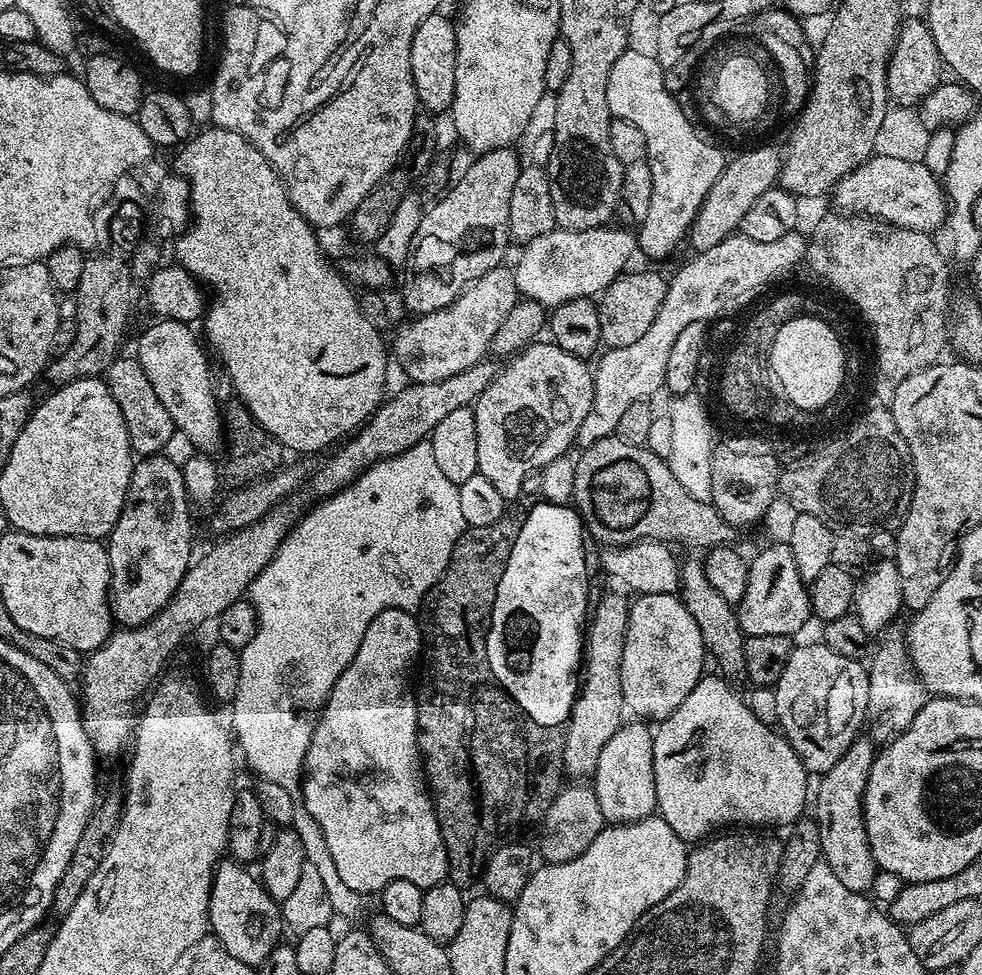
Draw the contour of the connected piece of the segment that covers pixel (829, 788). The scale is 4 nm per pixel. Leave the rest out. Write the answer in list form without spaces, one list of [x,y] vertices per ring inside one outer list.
[[[866,734],[857,736],[854,742],[850,742],[850,750],[846,750],[846,754],[842,754],[842,758],[838,758],[838,762],[834,762],[834,766],[829,772],[825,772],[819,777],[820,785],[817,788],[815,785],[814,788],[814,804],[816,800],[814,819],[822,838],[820,855],[823,863],[828,864],[830,870],[834,870],[838,882],[842,882],[842,886],[846,886],[846,890],[862,893],[867,893],[871,889],[878,871],[876,859],[870,850],[870,842],[866,834],[866,822],[864,821],[864,791],[868,781],[868,771],[874,762],[877,751],[877,745],[873,744],[869,736]]]

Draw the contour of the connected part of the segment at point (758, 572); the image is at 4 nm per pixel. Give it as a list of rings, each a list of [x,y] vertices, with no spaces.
[[[787,542],[772,544],[764,548],[756,557],[751,557],[746,578],[746,594],[742,594],[740,603],[735,605],[736,617],[745,637],[752,635],[782,635],[795,637],[795,632],[804,628],[807,620],[813,619],[812,602],[808,596],[808,584],[798,574],[798,562],[794,562],[794,550],[790,550]]]

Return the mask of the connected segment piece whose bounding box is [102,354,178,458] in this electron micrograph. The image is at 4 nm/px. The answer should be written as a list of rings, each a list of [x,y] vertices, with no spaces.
[[[135,355],[117,356],[102,379],[107,384],[114,402],[118,402],[118,410],[122,410],[122,422],[126,422],[133,453],[140,458],[163,453],[167,449],[164,447],[171,442],[172,435],[177,435],[178,429],[166,406],[162,406],[158,394],[154,394],[154,386],[150,386],[150,378],[146,378],[146,370],[142,370]]]

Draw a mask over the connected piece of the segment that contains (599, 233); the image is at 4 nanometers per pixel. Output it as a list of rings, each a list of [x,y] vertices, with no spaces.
[[[556,228],[542,238],[534,238],[519,249],[514,275],[517,293],[525,300],[545,306],[570,302],[579,296],[599,297],[629,267],[628,259],[638,252],[638,236],[624,228],[566,230]]]

